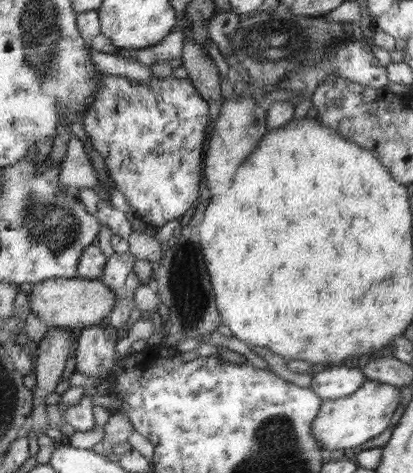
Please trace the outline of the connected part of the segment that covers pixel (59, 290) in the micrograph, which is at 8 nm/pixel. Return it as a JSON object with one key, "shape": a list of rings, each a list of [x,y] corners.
{"shape":[[[58,278],[32,284],[28,294],[30,311],[44,318],[48,327],[80,330],[98,325],[108,313],[112,312],[116,301],[122,294],[116,295],[101,279]]]}

